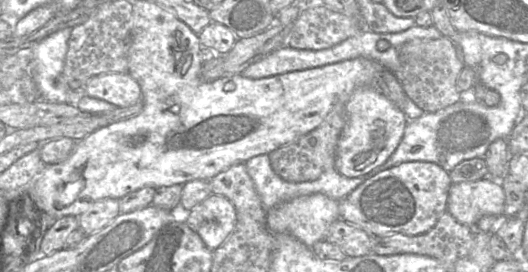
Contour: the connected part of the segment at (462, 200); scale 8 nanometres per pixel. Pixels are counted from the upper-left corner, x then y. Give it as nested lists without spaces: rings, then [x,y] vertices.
[[[490,177],[472,182],[452,183],[447,209],[458,222],[474,227],[486,215],[504,215],[505,193],[498,180]]]

